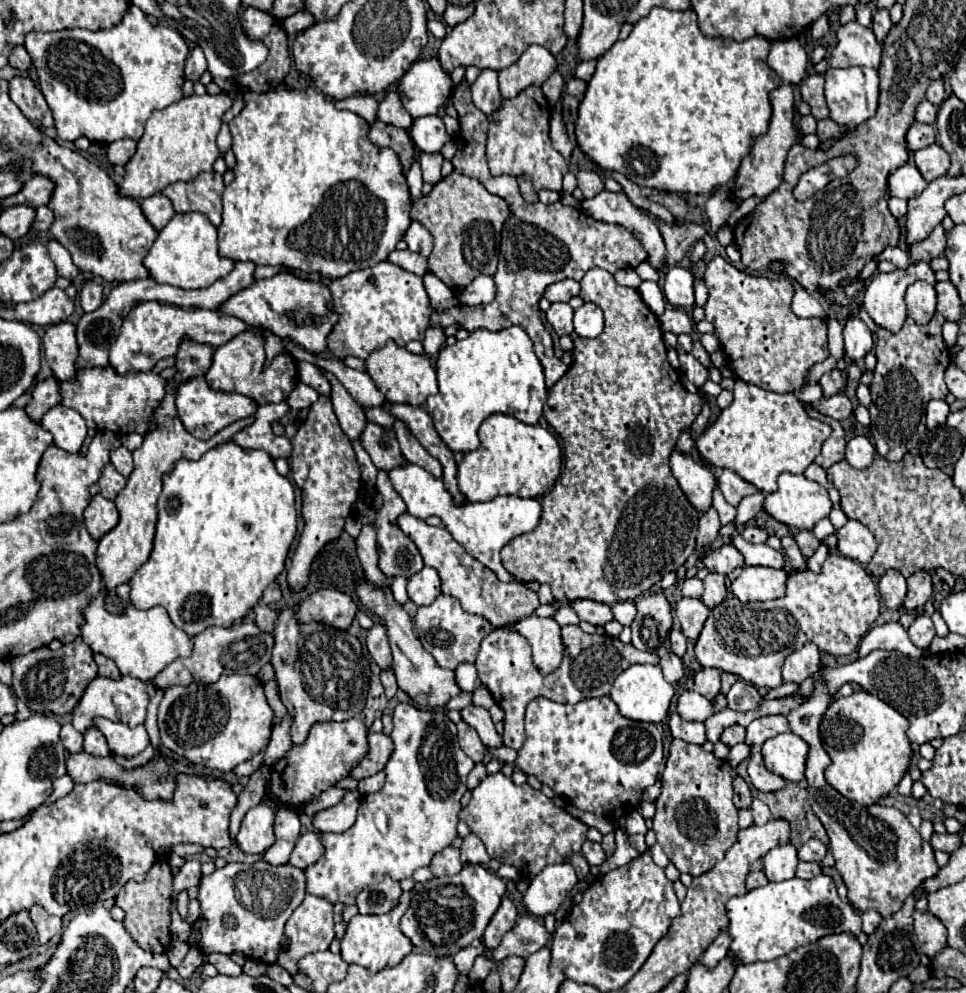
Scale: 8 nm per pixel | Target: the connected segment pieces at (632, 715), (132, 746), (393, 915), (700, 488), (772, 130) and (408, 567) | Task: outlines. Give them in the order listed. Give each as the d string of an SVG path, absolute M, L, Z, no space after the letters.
M632 665L626 671L622 671L610 691L610 699L618 705L620 713L634 721L646 721L646 723L660 723L668 715L670 701L674 697L674 687L664 679L662 669L656 665Z
M96 719L94 725L104 733L104 737L108 739L110 751L114 755L132 759L136 755L140 755L146 747L148 747L148 733L144 729L144 725L138 725L134 729L122 725L122 723L114 723L108 719Z
M404 891L404 895L400 897L400 903L384 915L354 915L348 923L346 935L342 937L342 959L346 963L356 963L366 967L370 973L376 973L380 969L386 967L394 967L398 965L410 951L410 939L400 931L400 919L406 913L406 909L410 907L412 901L412 893Z
M680 449L672 451L670 467L688 501L698 511L706 511L712 503L712 489L716 483L712 469L694 457L694 453L682 453Z
M782 83L778 89L770 93L770 103L772 103L772 121L768 127L768 133L758 137L750 153L742 159L736 181L734 181L734 197L738 201L744 201L748 197L768 197L778 189L784 177L784 163L786 163L786 153L790 147L798 141L798 131L794 127L794 91L788 83Z
M378 471L376 489L378 489L378 493L382 495L384 503L382 503L380 509L368 509L368 511L364 511L360 521L362 521L364 525L372 525L372 527L376 529L376 533L378 533L378 551L380 551L380 561L378 561L378 565L380 565L380 569L384 571L384 575L388 575L388 577L402 575L402 577L408 579L410 575L414 575L416 571L420 571L420 569L424 567L424 563L422 563L422 557L420 557L420 553L418 553L416 545L414 545L414 543L398 529L398 525L396 525L396 519L398 519L402 513L406 513L406 503L404 503L402 497L394 491L394 487L392 487L392 483L390 483L386 471Z

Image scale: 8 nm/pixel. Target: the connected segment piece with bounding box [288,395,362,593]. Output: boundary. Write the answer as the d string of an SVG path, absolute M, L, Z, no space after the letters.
M320 395L320 399L310 407L306 421L292 439L290 471L294 483L302 491L302 517L306 523L300 535L300 543L294 551L292 565L288 569L288 587L298 593L308 585L312 563L318 553L328 543L338 541L344 533L346 517L352 513L362 485L362 475L352 443L342 433L340 423L332 411L332 403L326 395Z

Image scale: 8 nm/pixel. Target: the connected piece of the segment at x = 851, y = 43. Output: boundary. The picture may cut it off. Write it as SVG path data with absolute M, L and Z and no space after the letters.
M848 21L836 31L836 47L830 55L830 65L836 69L846 69L854 65L870 65L878 69L880 65L880 45L872 29L860 25L858 21Z

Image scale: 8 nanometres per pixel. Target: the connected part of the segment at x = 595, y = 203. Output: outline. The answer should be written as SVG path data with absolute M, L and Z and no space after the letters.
M602 191L594 199L588 199L584 203L584 211L590 213L596 221L616 223L632 231L646 247L648 261L656 269L660 269L666 263L666 247L664 247L664 241L660 237L654 217L638 209L624 191L620 193Z

